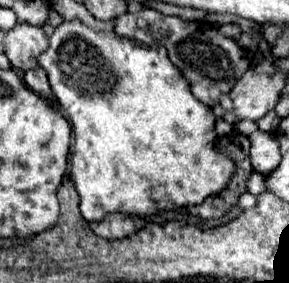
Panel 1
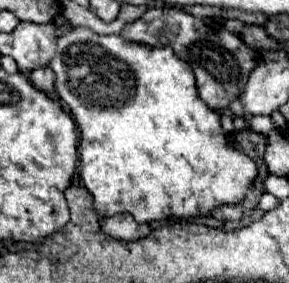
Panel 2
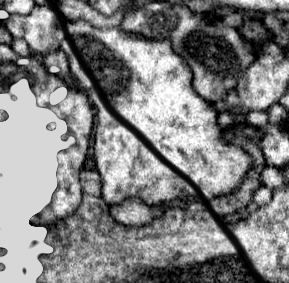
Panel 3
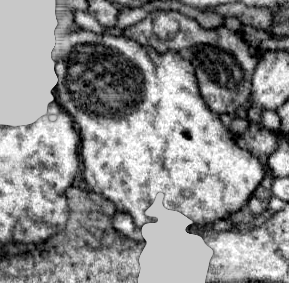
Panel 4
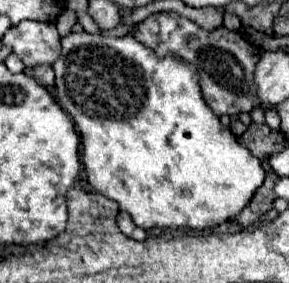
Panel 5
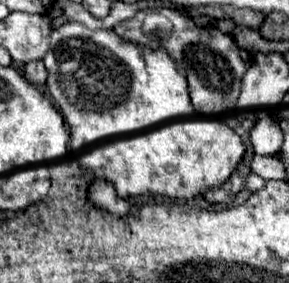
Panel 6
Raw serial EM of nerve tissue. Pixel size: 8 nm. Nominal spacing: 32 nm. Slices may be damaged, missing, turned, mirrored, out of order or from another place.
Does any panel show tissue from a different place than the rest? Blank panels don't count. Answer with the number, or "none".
none

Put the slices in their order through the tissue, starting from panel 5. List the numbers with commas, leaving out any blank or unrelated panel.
5, 4, 6, 2, 3, 1

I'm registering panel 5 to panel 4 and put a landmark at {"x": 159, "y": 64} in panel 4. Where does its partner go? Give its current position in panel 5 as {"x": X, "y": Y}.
{"x": 159, "y": 64}

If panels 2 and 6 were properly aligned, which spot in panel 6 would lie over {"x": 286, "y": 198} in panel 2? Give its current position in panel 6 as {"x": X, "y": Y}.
{"x": 269, "y": 177}

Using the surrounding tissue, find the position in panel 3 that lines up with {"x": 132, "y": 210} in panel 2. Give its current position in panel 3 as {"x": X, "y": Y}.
{"x": 143, "y": 195}

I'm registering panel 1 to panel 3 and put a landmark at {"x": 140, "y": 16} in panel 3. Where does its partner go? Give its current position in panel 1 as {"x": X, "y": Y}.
{"x": 133, "y": 23}

